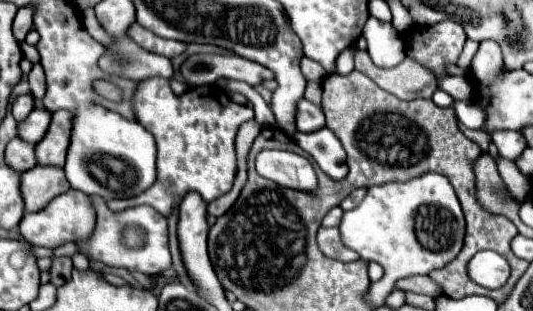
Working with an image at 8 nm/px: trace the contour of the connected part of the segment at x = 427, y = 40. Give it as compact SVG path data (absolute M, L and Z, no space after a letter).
M441 21L431 27L415 25L405 33L405 51L407 57L427 65L437 79L443 79L447 77L445 67L457 65L465 41L467 35L459 23Z

